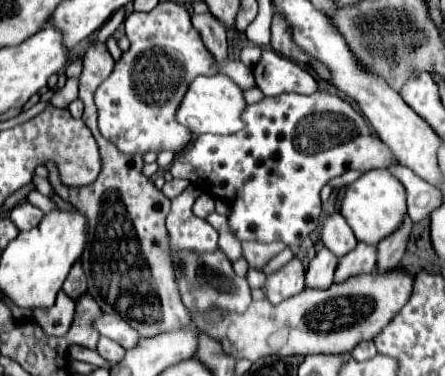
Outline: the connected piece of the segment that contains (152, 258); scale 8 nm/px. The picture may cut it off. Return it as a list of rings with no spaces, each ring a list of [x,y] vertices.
[[[105,43],[91,45],[85,51],[83,73],[79,77],[79,99],[85,105],[83,121],[91,129],[101,149],[101,173],[91,185],[69,187],[59,181],[59,171],[53,163],[47,163],[49,181],[55,193],[75,205],[87,217],[87,245],[81,255],[83,269],[93,269],[89,275],[89,295],[95,297],[103,313],[119,315],[141,337],[153,337],[165,331],[191,327],[191,313],[181,303],[173,267],[169,261],[169,235],[165,229],[165,217],[169,213],[169,199],[141,173],[141,155],[125,155],[107,141],[97,129],[97,107],[93,95],[97,87],[111,75],[115,61],[109,55]]]

